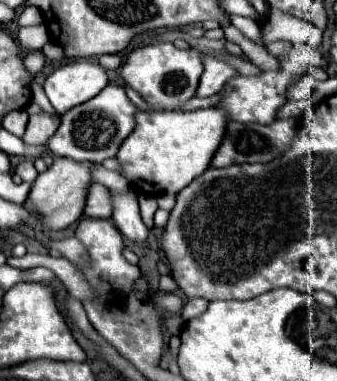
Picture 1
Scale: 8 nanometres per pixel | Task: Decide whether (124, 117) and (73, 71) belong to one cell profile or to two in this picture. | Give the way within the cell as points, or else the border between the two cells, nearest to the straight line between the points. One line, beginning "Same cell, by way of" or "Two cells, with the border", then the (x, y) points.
Two cells, with the border (61, 115), (74, 108), (74, 106), (84, 104), (84, 102), (100, 94), (111, 81)

